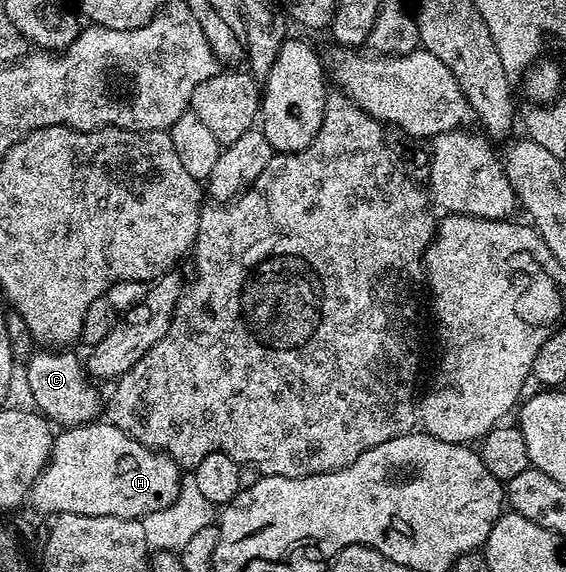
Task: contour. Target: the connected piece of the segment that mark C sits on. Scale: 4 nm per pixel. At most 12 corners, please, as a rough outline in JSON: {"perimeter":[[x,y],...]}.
{"perimeter":[[73,350],[25,368],[36,411],[62,429],[92,424],[103,400]]}

